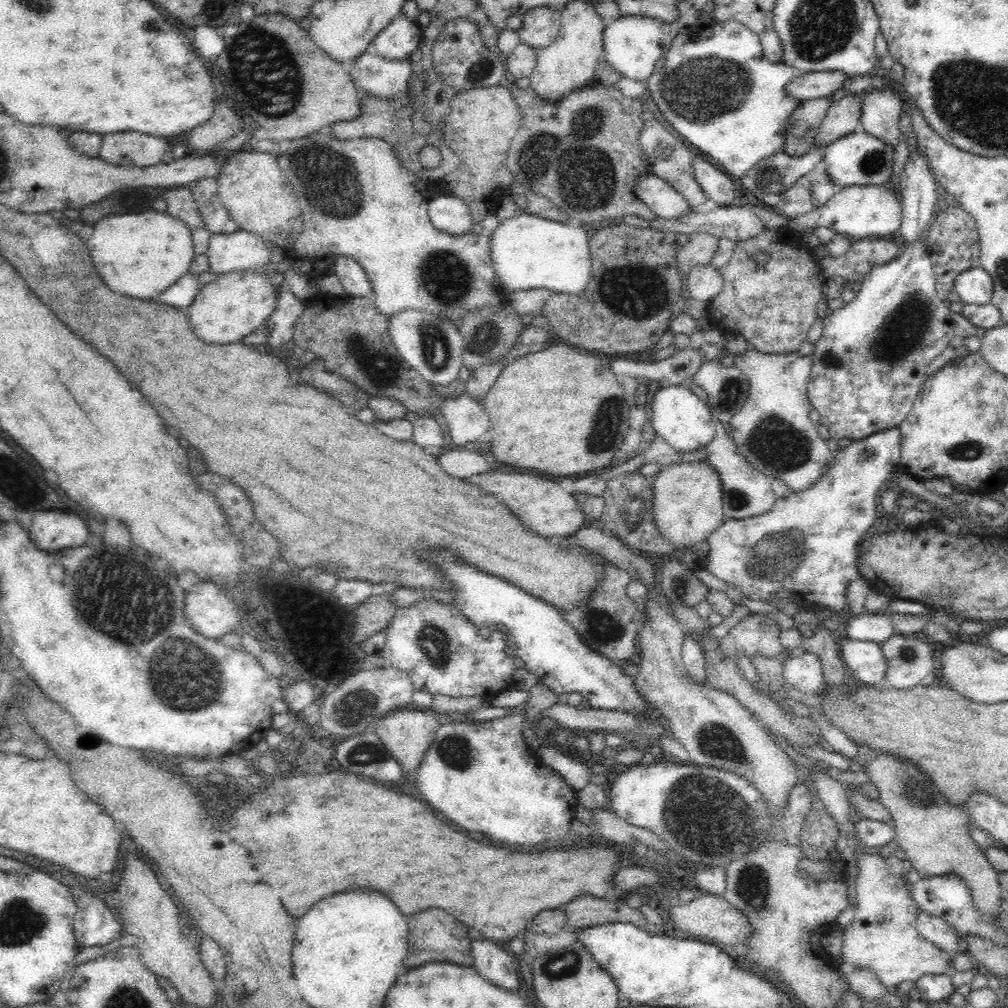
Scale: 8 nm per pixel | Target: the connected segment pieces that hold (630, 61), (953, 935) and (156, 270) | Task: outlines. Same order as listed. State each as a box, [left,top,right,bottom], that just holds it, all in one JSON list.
[[603,12,714,82],[918,912,965,954],[85,210,196,298]]

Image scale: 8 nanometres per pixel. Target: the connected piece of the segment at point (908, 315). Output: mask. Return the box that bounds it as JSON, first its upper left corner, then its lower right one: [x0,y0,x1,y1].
[806,109,986,443]

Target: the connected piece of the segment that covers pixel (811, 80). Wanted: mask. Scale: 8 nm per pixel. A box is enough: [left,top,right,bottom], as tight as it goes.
[784,72,851,102]

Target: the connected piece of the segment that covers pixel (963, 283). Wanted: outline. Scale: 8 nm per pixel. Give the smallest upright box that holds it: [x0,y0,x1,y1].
[953,266,992,304]

